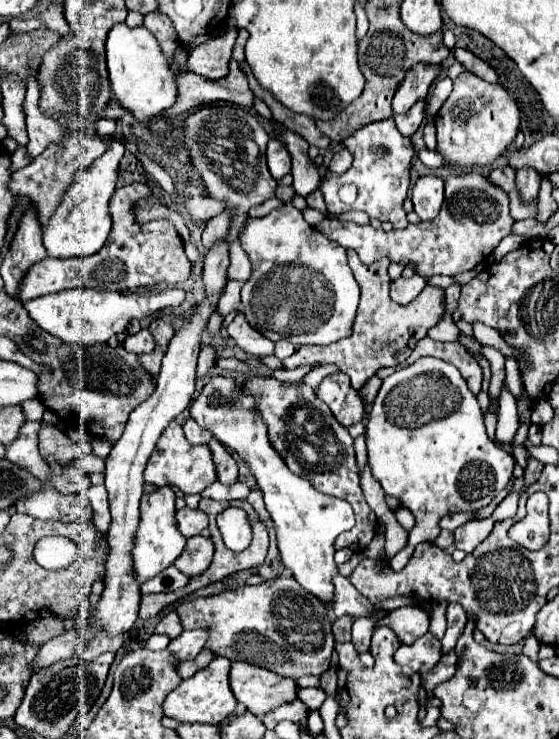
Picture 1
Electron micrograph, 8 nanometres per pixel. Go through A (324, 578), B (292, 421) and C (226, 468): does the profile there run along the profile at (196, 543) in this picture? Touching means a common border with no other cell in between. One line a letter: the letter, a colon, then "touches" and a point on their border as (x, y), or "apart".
A: apart
B: apart
C: apart

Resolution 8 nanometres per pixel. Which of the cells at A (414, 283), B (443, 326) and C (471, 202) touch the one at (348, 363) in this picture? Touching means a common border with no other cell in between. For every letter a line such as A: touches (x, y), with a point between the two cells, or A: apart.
A: touches (408, 300)
B: touches (438, 320)
C: touches (363, 261)

